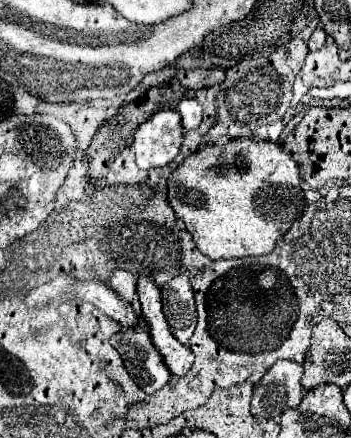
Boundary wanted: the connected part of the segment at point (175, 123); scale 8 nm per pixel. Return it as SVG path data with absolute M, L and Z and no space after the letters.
M158 110L134 132L136 164L142 170L168 166L182 148L182 118L178 110Z

